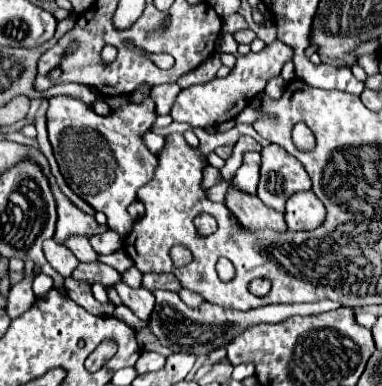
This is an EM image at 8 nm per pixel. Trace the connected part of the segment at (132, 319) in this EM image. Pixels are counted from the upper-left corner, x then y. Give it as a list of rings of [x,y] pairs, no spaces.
[[[123,304],[116,306],[113,316],[124,321],[134,329],[142,328],[147,325],[147,322],[140,320],[130,309]]]

